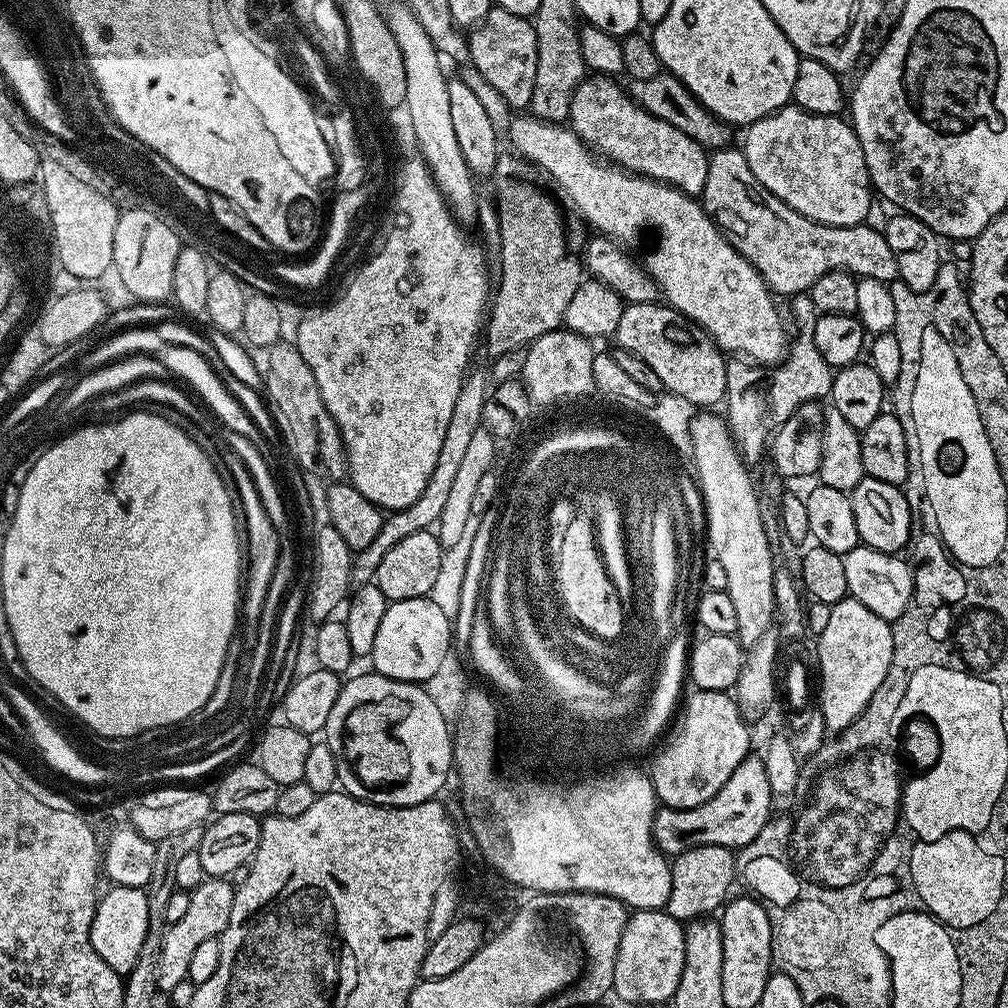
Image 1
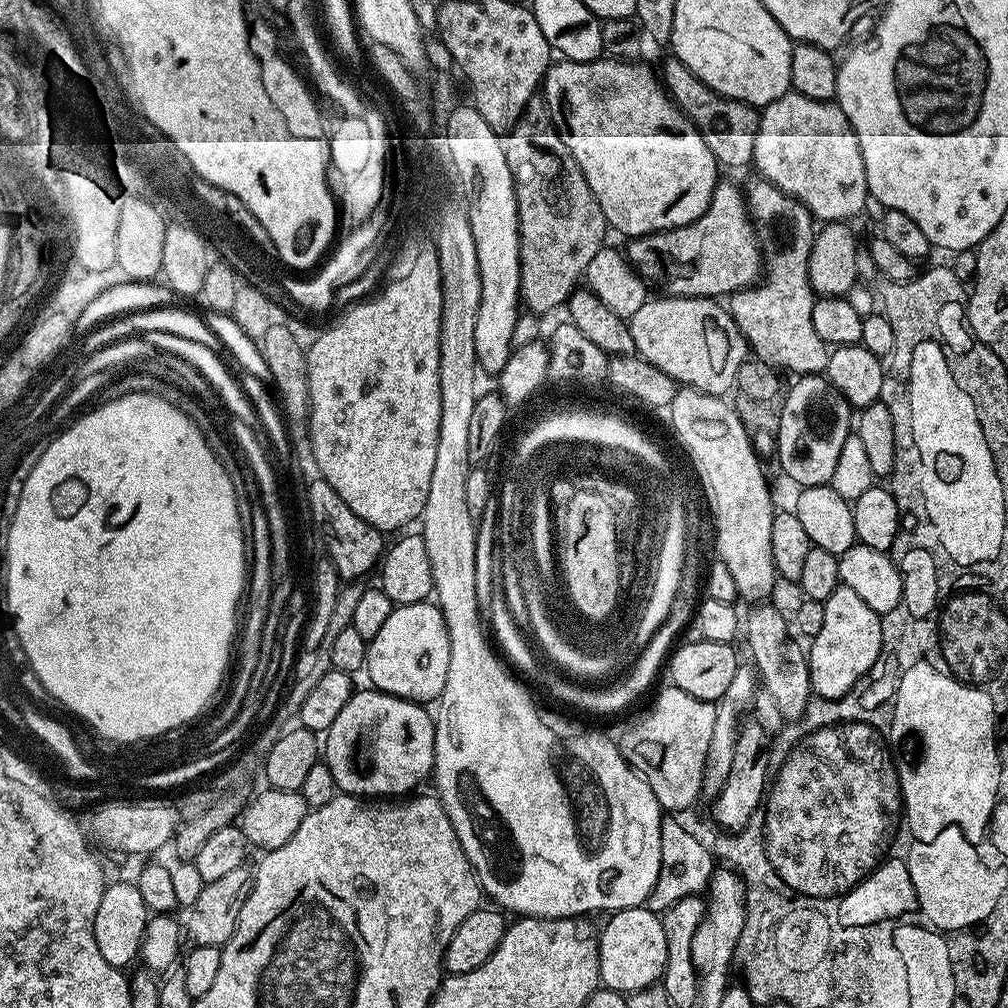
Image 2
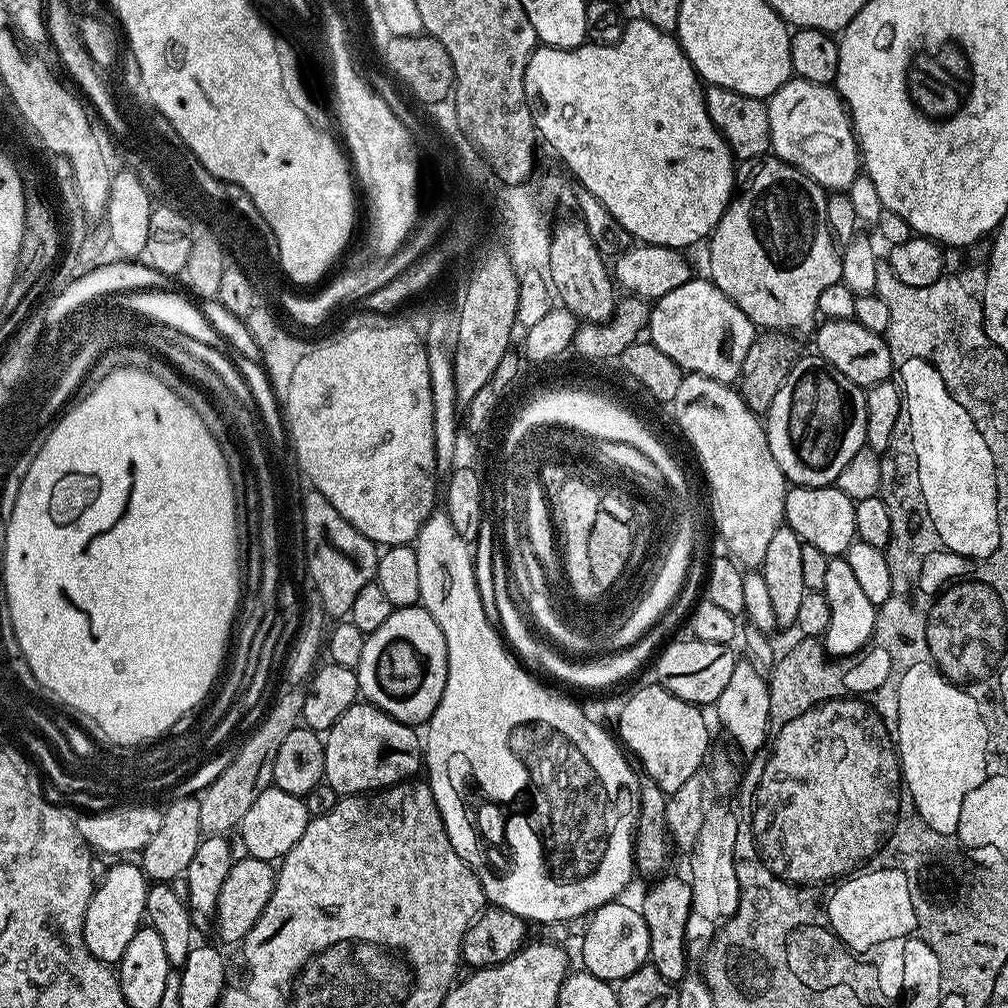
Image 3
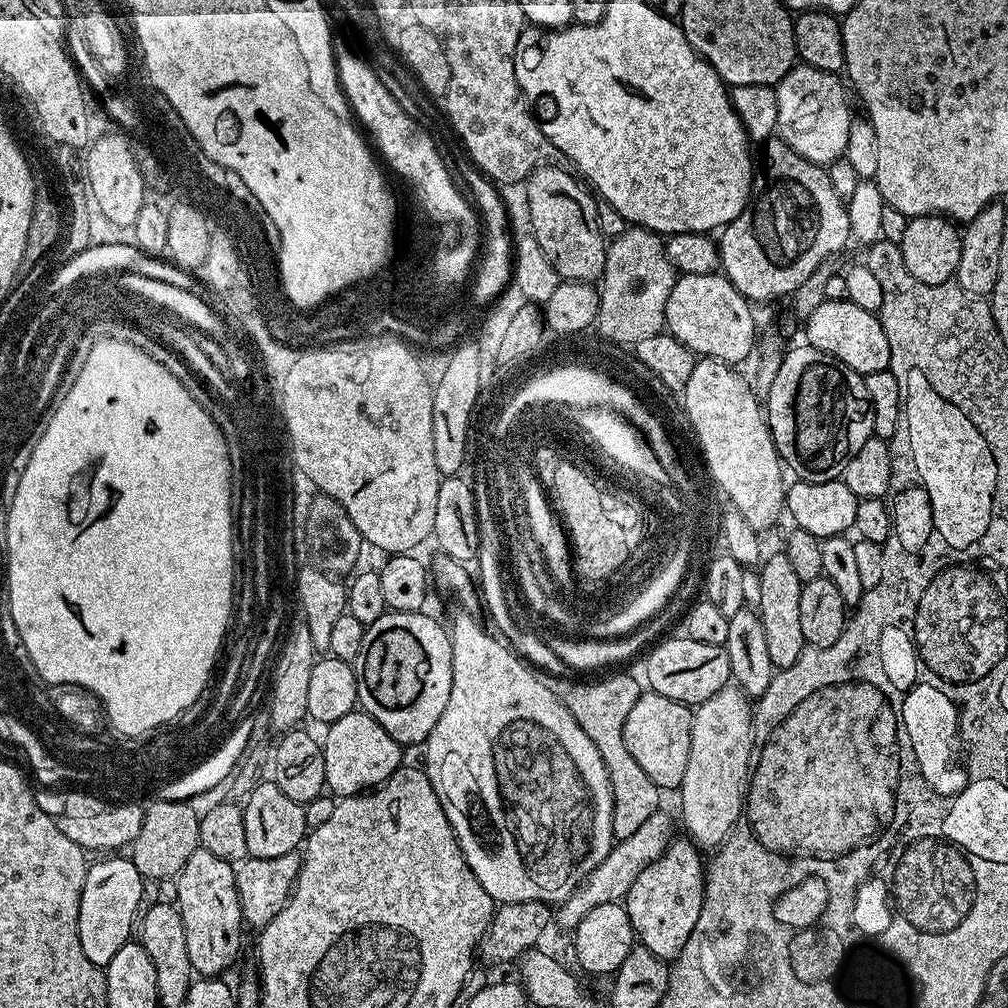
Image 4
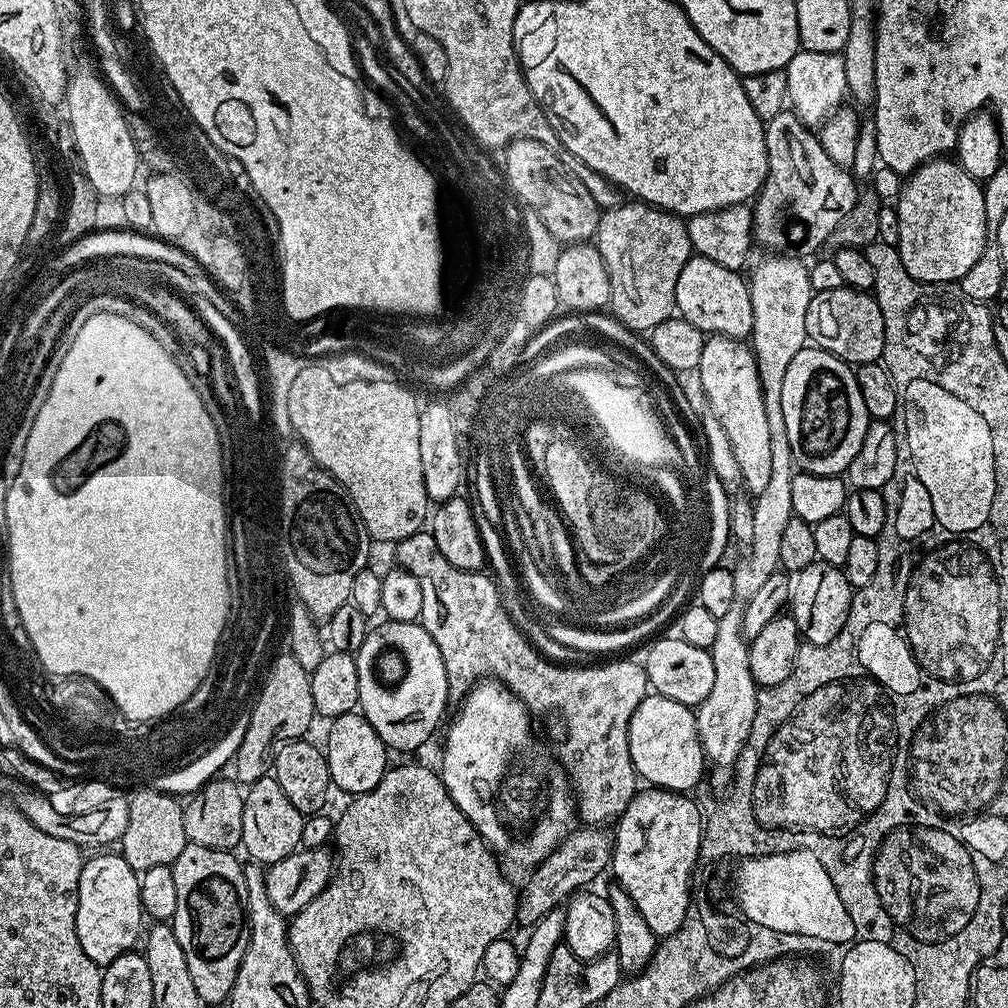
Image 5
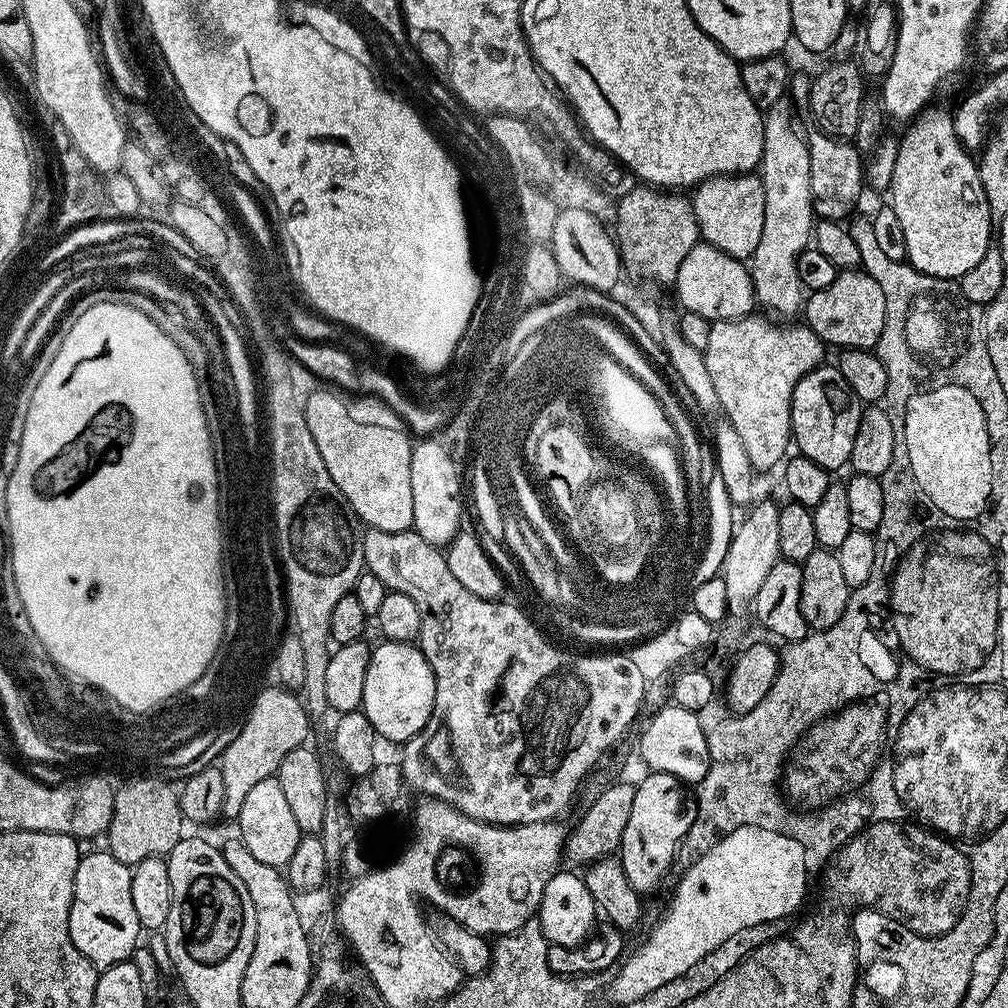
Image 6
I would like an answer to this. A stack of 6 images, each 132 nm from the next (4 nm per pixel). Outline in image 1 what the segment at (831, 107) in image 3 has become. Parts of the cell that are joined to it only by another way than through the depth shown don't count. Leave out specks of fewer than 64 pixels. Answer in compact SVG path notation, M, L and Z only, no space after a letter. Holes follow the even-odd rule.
M789 102L758 122L747 125L742 143L754 178L786 206L829 226L863 224L874 199L866 158L851 123L840 116L810 114Z

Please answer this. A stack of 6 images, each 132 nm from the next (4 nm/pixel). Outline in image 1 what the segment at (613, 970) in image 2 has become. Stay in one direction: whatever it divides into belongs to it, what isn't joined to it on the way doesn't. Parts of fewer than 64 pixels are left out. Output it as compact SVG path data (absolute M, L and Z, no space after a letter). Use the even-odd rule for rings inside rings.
M645 908L631 913L622 930L622 938L618 942L618 954L614 962L614 978L612 992L620 1000L628 1004L664 1004L667 1005L672 995L678 990L678 982L682 982L682 966L686 962L686 938L684 924L668 913L667 910Z

